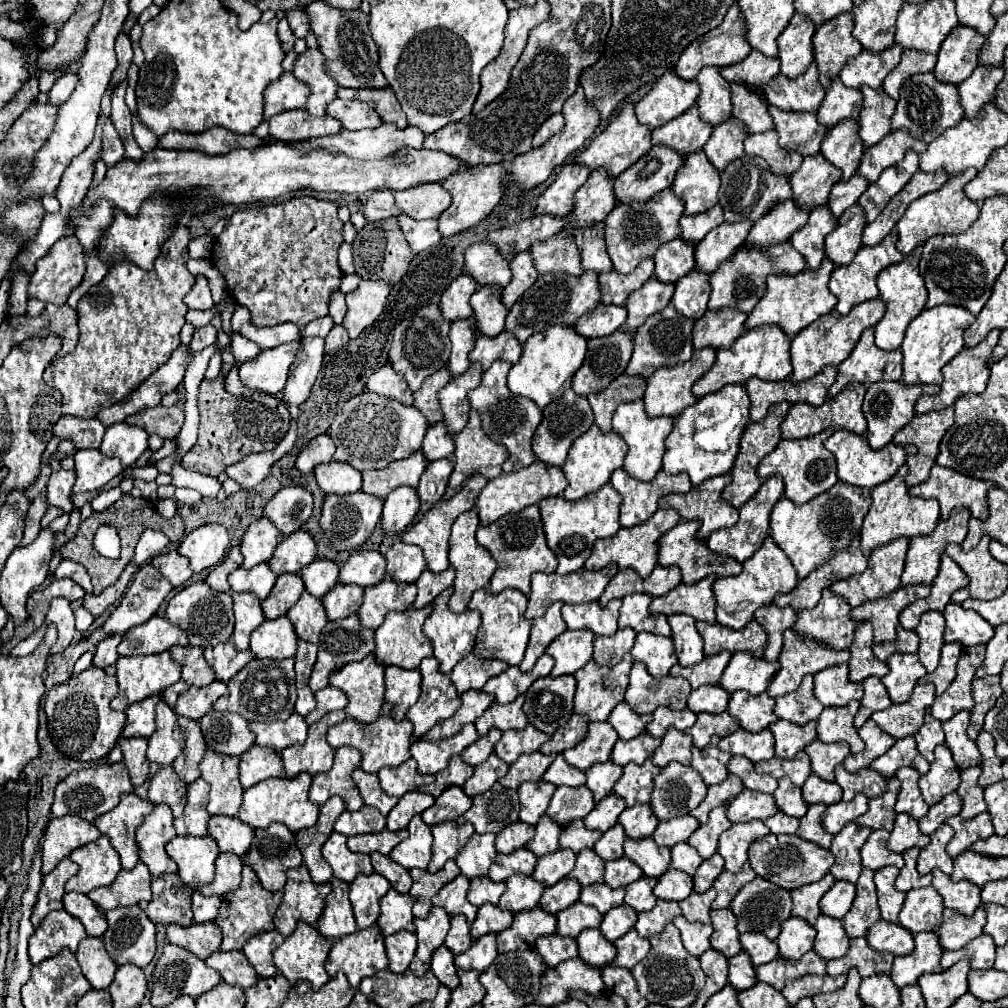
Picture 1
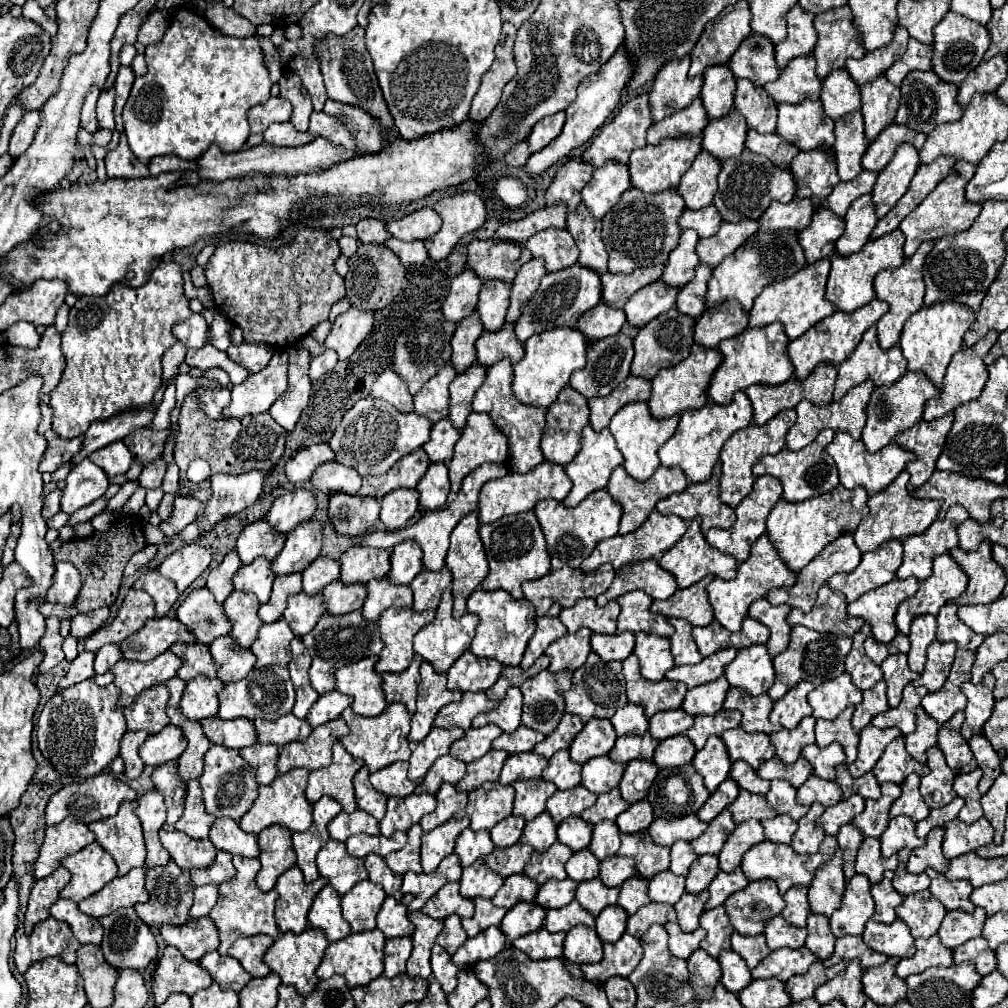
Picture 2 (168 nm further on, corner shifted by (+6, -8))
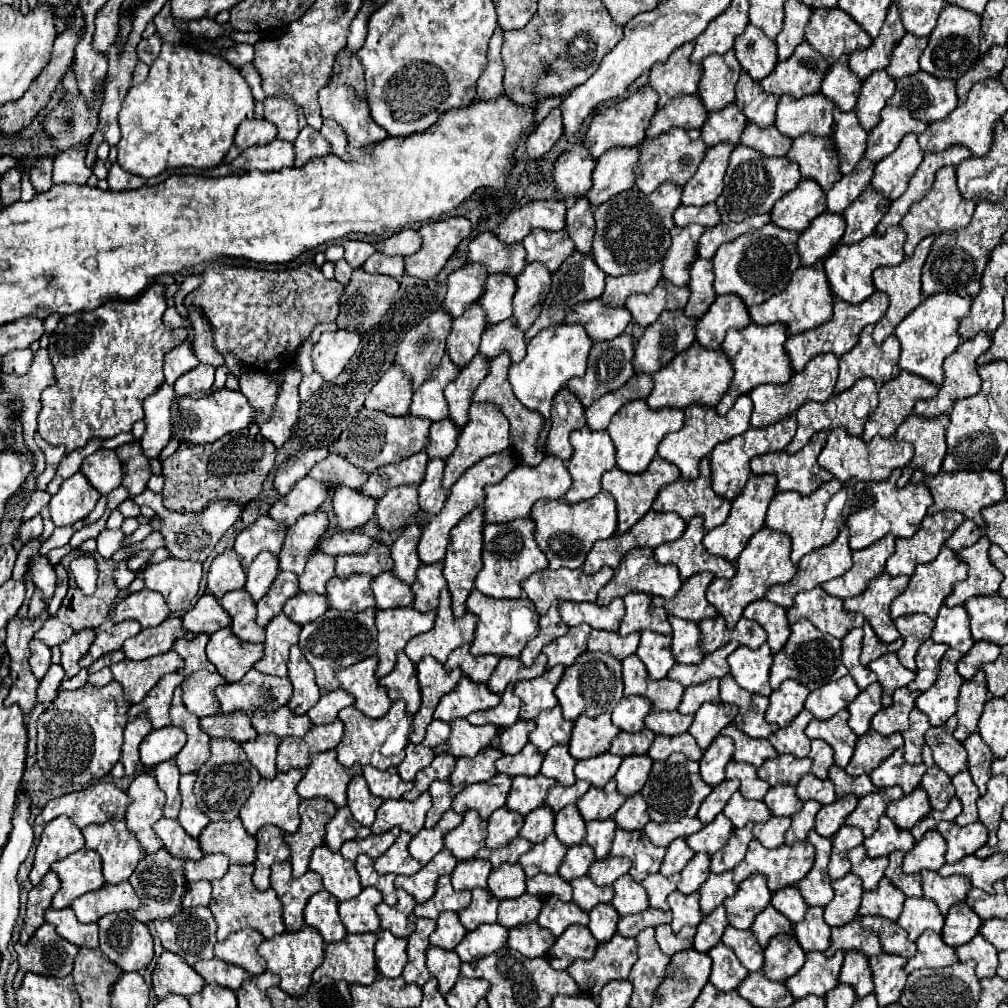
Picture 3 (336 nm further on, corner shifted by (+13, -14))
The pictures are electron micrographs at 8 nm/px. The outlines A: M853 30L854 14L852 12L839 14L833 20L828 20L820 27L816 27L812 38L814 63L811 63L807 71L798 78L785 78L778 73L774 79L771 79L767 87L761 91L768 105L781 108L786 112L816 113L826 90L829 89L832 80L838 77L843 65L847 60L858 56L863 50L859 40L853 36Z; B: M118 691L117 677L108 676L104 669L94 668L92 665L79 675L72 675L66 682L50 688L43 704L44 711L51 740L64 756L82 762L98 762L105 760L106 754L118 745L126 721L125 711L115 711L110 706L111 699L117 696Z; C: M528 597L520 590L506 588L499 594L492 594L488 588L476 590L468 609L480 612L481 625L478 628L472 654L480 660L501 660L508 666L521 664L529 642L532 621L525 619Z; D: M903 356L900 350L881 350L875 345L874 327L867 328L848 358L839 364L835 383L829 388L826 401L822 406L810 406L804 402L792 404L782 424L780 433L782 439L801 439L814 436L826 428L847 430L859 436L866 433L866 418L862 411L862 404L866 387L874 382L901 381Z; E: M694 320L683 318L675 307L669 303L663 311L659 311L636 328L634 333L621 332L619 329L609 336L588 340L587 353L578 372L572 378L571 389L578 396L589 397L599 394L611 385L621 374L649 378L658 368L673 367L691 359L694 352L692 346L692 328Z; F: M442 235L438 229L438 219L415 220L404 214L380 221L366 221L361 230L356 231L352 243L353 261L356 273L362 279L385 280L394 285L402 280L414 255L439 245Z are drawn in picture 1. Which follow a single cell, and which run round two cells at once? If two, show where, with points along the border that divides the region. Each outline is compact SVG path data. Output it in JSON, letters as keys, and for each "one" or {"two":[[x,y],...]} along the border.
{"A":{"two":[[815,63],[818,82],[825,91]]},"B":"one","C":"one","D":{"two":[[866,386],[862,383],[852,382],[843,387],[834,396],[826,399]]},"E":{"two":[[633,334],[632,352],[624,367],[624,372]]},"F":{"two":[[398,217],[398,226],[413,255]]}}

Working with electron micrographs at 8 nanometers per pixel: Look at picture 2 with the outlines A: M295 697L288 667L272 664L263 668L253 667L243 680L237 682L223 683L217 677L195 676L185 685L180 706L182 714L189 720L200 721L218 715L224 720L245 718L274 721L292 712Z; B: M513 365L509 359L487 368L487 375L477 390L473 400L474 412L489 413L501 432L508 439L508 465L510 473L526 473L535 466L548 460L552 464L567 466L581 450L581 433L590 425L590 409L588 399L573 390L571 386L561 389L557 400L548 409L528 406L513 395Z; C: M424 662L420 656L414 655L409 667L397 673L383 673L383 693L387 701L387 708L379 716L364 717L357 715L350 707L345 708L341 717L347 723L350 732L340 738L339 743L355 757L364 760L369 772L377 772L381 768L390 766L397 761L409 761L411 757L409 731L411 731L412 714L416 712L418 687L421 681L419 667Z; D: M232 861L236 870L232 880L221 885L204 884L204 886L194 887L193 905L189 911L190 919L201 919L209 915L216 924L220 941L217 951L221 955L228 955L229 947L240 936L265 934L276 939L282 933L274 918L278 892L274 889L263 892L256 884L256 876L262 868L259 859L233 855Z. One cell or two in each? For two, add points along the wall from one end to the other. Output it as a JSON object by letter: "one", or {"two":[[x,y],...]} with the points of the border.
{"A":{"two":[[224,683],[217,693],[218,714]]},"B":{"two":[[548,409],[539,442],[541,454],[545,459]]},"C":{"two":[[388,704],[401,702],[411,715]]},"D":{"two":[[218,885],[217,899],[209,914]]}}

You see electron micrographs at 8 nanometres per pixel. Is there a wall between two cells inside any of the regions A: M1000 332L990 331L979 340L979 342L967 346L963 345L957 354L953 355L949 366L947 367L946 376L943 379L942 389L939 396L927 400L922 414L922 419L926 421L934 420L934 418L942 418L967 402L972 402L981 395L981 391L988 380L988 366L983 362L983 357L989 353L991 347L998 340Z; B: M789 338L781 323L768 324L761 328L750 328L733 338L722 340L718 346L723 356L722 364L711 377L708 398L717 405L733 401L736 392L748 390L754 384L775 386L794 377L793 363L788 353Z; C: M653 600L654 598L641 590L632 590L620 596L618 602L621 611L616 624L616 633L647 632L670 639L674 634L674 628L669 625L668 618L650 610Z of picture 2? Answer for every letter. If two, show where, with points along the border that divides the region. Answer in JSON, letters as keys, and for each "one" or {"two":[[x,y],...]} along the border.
{"A":"one","B":"one","C":"one"}

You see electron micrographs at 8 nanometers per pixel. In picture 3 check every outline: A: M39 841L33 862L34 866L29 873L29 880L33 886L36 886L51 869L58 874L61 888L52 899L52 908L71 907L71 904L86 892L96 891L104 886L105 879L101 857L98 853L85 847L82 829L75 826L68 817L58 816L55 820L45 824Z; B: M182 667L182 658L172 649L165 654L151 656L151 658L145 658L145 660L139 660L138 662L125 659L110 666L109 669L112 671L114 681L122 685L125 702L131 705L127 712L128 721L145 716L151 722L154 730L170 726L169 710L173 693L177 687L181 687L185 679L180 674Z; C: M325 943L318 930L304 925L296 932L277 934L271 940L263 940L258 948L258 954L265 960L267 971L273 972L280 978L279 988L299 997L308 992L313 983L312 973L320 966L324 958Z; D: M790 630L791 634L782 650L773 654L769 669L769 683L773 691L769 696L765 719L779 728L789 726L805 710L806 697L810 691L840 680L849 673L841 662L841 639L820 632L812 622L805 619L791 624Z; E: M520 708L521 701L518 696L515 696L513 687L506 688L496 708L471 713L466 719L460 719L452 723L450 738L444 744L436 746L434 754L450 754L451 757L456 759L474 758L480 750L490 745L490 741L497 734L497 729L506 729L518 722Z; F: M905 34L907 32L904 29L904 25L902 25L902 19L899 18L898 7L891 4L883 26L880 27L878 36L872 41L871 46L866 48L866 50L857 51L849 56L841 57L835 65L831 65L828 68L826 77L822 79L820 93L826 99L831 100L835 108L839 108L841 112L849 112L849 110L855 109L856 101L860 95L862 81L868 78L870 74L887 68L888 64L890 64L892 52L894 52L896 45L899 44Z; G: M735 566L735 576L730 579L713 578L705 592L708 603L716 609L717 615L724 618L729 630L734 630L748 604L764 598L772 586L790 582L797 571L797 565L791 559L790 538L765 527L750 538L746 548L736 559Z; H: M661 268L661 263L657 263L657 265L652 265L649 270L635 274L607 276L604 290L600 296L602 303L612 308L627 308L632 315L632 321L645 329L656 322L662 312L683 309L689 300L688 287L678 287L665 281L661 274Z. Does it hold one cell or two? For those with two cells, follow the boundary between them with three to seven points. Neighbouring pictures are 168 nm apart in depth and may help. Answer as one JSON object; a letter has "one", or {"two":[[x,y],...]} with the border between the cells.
{"A":{"two":[[84,847],[77,849],[62,859],[58,859],[51,868]]},"B":{"two":[[179,673],[177,671],[166,673],[139,701],[131,705]]},"C":"one","D":{"two":[[773,690],[786,679],[799,681],[811,690]]},"E":{"two":[[465,719],[472,724],[490,723],[497,728]]},"F":{"two":[[847,56],[846,64],[849,69],[862,80]]},"G":"one","H":{"two":[[661,276],[649,292],[633,293],[625,301],[625,306]]}}

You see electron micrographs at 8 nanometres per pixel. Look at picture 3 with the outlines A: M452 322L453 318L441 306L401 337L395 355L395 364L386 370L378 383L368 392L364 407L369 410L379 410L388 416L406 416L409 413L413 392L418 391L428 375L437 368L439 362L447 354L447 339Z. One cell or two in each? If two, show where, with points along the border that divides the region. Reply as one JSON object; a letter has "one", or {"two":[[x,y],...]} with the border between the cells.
{"A":{"two":[[395,363],[409,379],[410,388],[413,391]]}}

